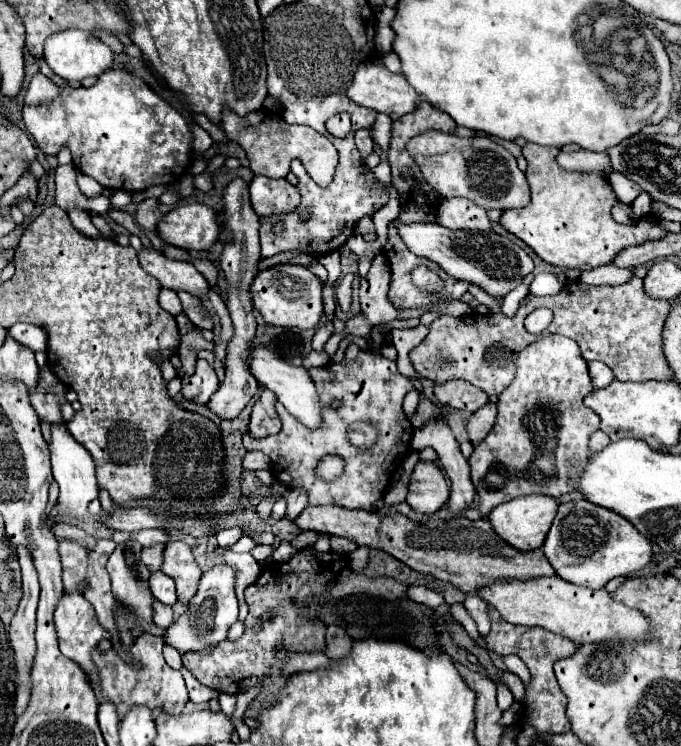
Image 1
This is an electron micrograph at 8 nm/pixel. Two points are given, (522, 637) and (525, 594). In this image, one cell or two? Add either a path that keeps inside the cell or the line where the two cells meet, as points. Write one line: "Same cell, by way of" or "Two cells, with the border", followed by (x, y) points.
Two cells, with the border (489, 606), (496, 608), (500, 616), (510, 624), (543, 628), (573, 640), (578, 646)

